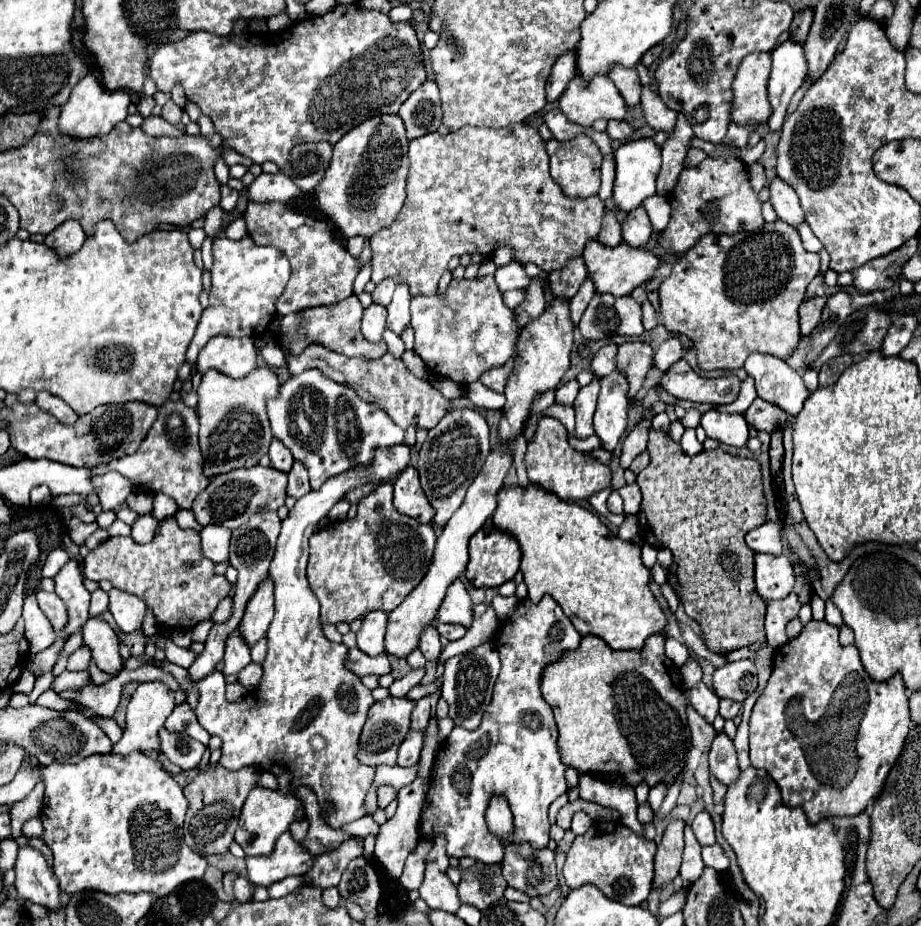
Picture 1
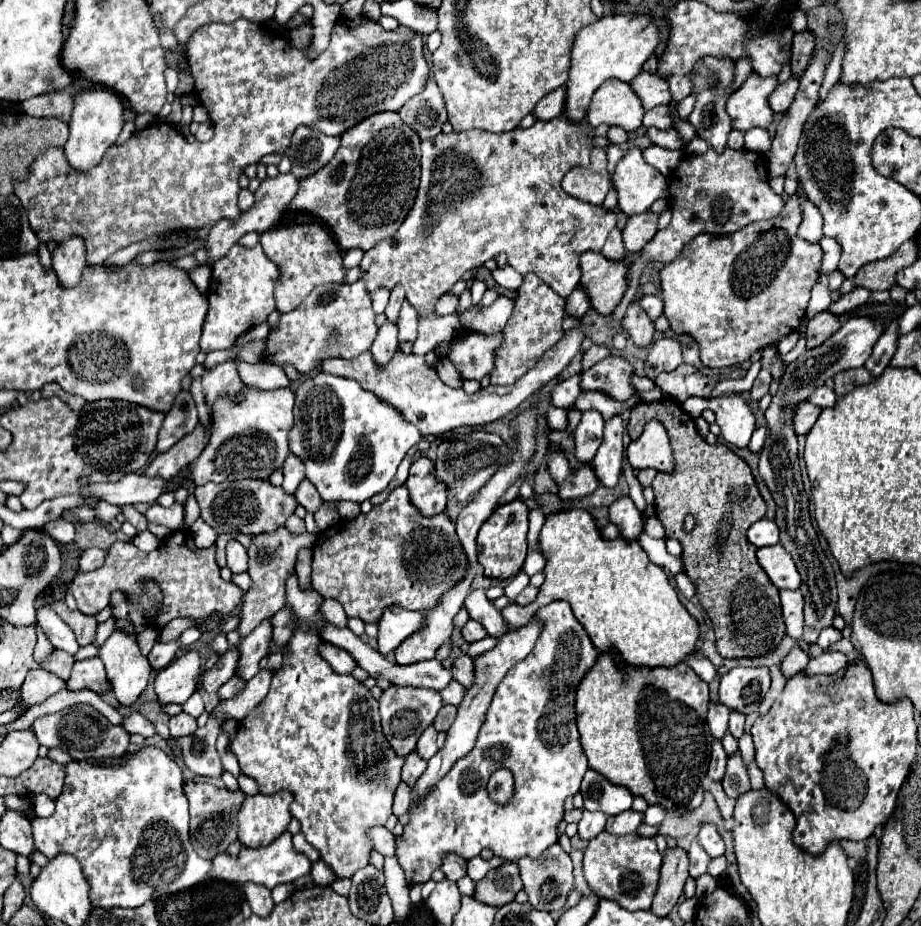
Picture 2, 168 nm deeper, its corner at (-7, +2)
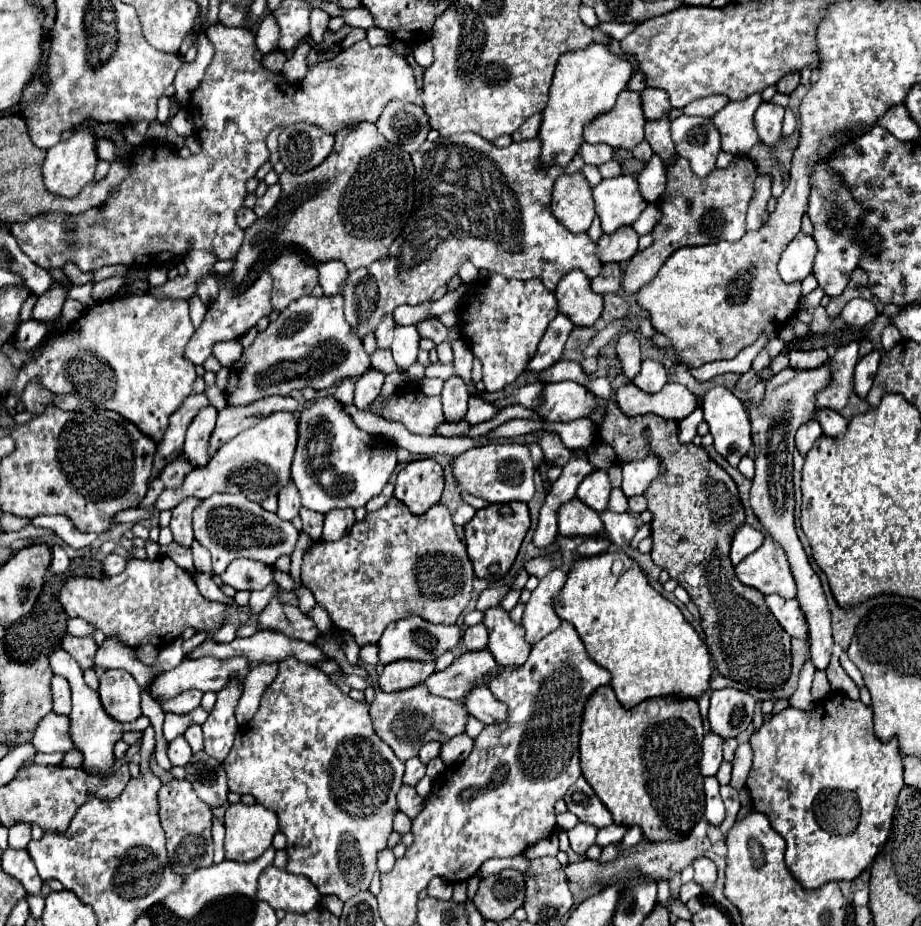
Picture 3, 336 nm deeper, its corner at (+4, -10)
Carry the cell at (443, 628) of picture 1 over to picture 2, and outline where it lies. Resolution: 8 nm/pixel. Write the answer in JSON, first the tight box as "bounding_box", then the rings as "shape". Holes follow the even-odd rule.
{"bounding_box":[462,620,488,642],"shape":[[[468,620],[466,626],[462,628],[462,636],[468,640],[468,642],[476,642],[476,640],[482,640],[488,636],[488,632],[482,628],[482,624],[478,624],[476,620]]]}

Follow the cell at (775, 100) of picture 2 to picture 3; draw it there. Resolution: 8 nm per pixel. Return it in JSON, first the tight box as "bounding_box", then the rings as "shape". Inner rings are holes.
{"bounding_box":[755,102,785,146],"shape":[[[763,102],[755,112],[755,128],[761,142],[773,146],[781,138],[781,122],[785,108],[773,102]]]}

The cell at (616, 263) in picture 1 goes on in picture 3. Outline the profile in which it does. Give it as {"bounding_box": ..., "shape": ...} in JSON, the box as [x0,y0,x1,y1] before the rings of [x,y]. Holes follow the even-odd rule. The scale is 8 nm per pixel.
{"bounding_box":[555,270,603,326],"shape":[[[571,270],[563,280],[559,280],[557,290],[555,290],[555,298],[559,304],[559,312],[569,316],[569,320],[575,326],[593,326],[603,312],[603,296],[595,294],[591,290],[591,280],[581,270]]]}

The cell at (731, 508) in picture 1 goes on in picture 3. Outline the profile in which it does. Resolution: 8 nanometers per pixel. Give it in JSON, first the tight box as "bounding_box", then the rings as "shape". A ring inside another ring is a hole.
{"bounding_box":[597,400,791,688],"shape":[[[609,400],[607,404],[607,416],[603,420],[603,426],[597,428],[599,440],[611,444],[617,452],[617,456],[643,456],[645,448],[641,444],[641,432],[643,428],[651,430],[651,450],[659,454],[659,458],[665,464],[667,474],[655,484],[651,484],[645,490],[645,500],[647,500],[647,510],[653,514],[651,520],[651,538],[653,538],[653,550],[651,558],[657,566],[667,568],[671,578],[677,578],[677,582],[689,592],[691,600],[699,608],[701,614],[701,626],[705,632],[705,644],[709,648],[711,658],[717,664],[717,670],[731,680],[743,682],[753,688],[775,688],[781,682],[787,680],[789,668],[791,668],[791,638],[779,622],[773,618],[765,604],[765,596],[739,582],[735,574],[735,566],[731,564],[729,550],[733,542],[733,534],[737,528],[745,524],[745,508],[739,498],[737,484],[733,478],[719,466],[715,464],[709,454],[693,444],[681,444],[679,442],[679,424],[675,420],[665,420],[655,414],[643,414],[643,416],[625,416],[621,408]]]}

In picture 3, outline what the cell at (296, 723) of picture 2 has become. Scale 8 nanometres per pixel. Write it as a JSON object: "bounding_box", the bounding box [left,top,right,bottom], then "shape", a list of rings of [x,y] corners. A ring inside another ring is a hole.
{"bounding_box":[221,660,405,902],"shape":[[[287,660],[283,666],[279,666],[277,678],[271,682],[267,692],[263,694],[263,700],[261,700],[257,714],[247,724],[243,724],[239,728],[239,732],[235,736],[235,744],[233,744],[229,756],[221,762],[221,766],[227,774],[227,784],[229,784],[231,792],[251,794],[251,796],[255,796],[255,800],[259,804],[263,804],[265,808],[269,808],[277,814],[279,828],[287,836],[287,854],[289,854],[287,870],[291,874],[307,876],[321,894],[333,894],[333,896],[341,898],[343,902],[349,900],[351,896],[355,896],[357,892],[369,888],[371,878],[377,870],[377,852],[387,846],[387,836],[393,832],[393,814],[399,810],[397,802],[395,802],[395,794],[397,794],[399,786],[403,784],[401,778],[403,778],[405,764],[399,762],[397,756],[391,752],[391,748],[387,748],[387,744],[375,734],[371,718],[369,718],[369,704],[367,702],[355,702],[353,698],[345,696],[337,688],[337,684],[333,684],[333,680],[327,674],[323,674],[319,668],[311,668],[307,664]]]}

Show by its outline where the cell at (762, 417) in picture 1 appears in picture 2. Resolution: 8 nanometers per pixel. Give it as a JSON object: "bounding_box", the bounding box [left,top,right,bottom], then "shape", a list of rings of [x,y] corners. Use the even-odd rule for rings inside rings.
{"bounding_box":[794,402,822,434],"shape":[[[804,402],[798,408],[798,412],[794,414],[794,430],[796,430],[796,434],[808,434],[810,428],[816,424],[820,412],[822,412],[822,408],[818,408],[818,406],[810,404],[810,402]]]}

